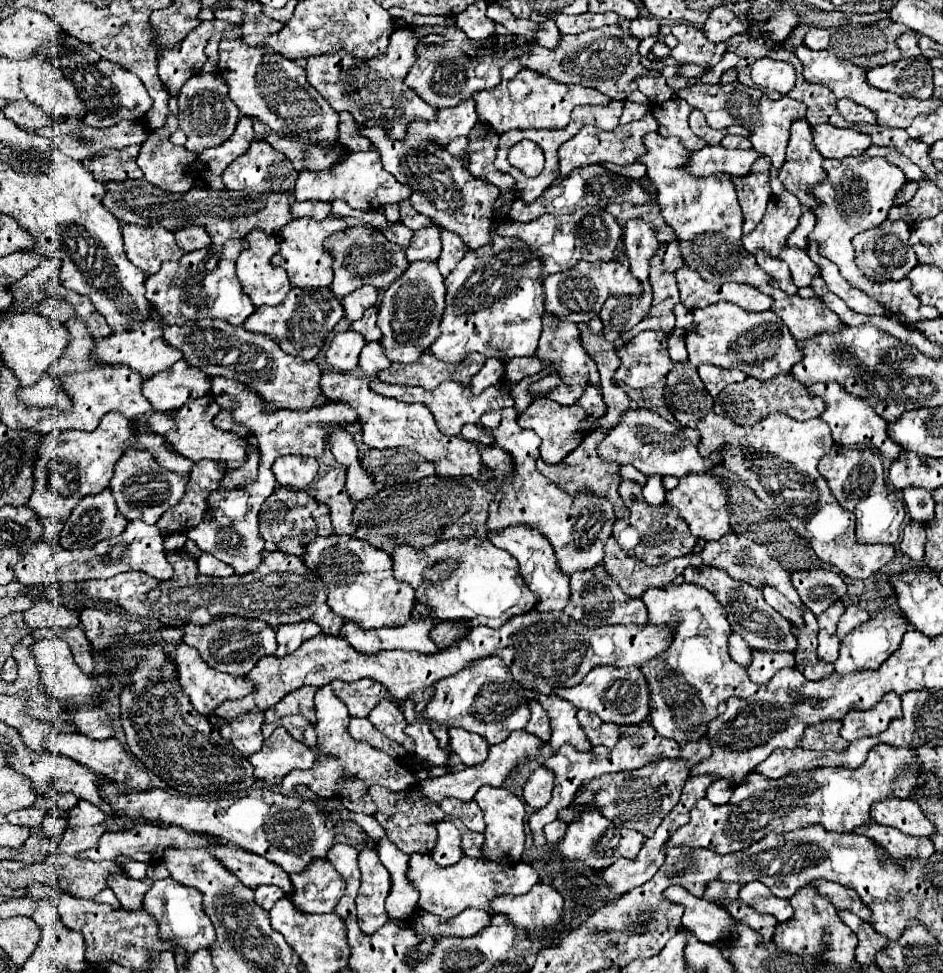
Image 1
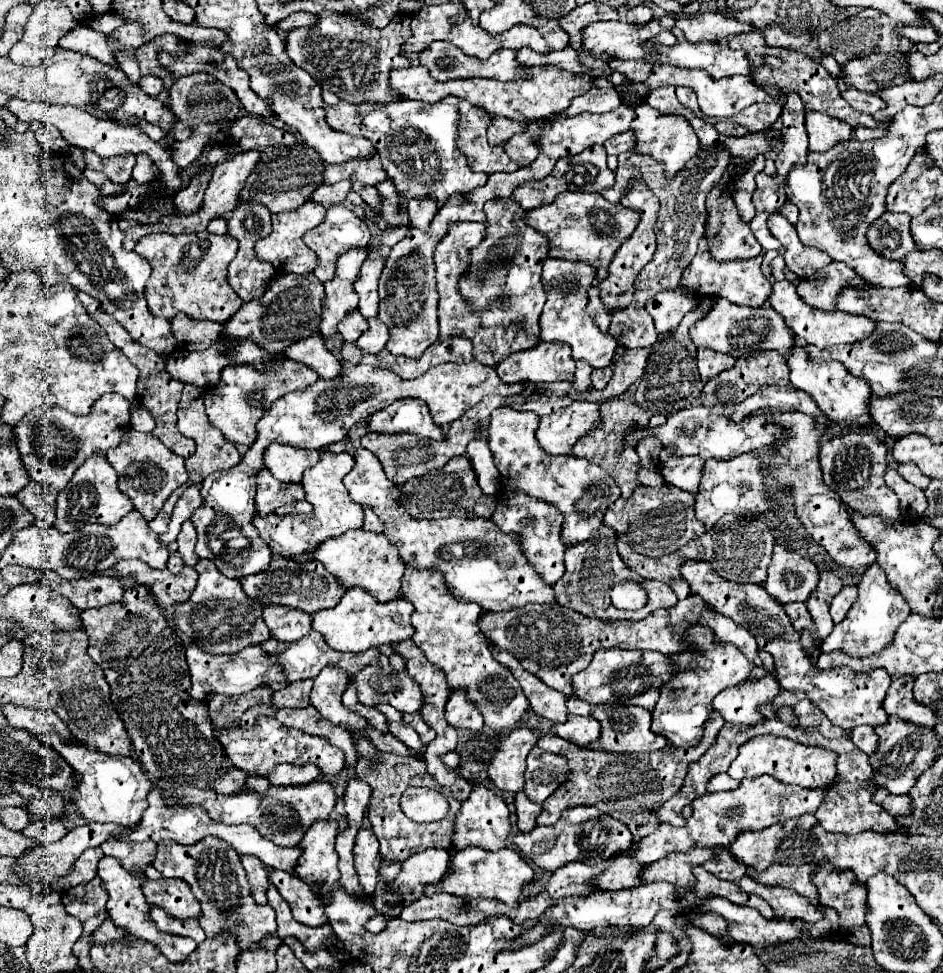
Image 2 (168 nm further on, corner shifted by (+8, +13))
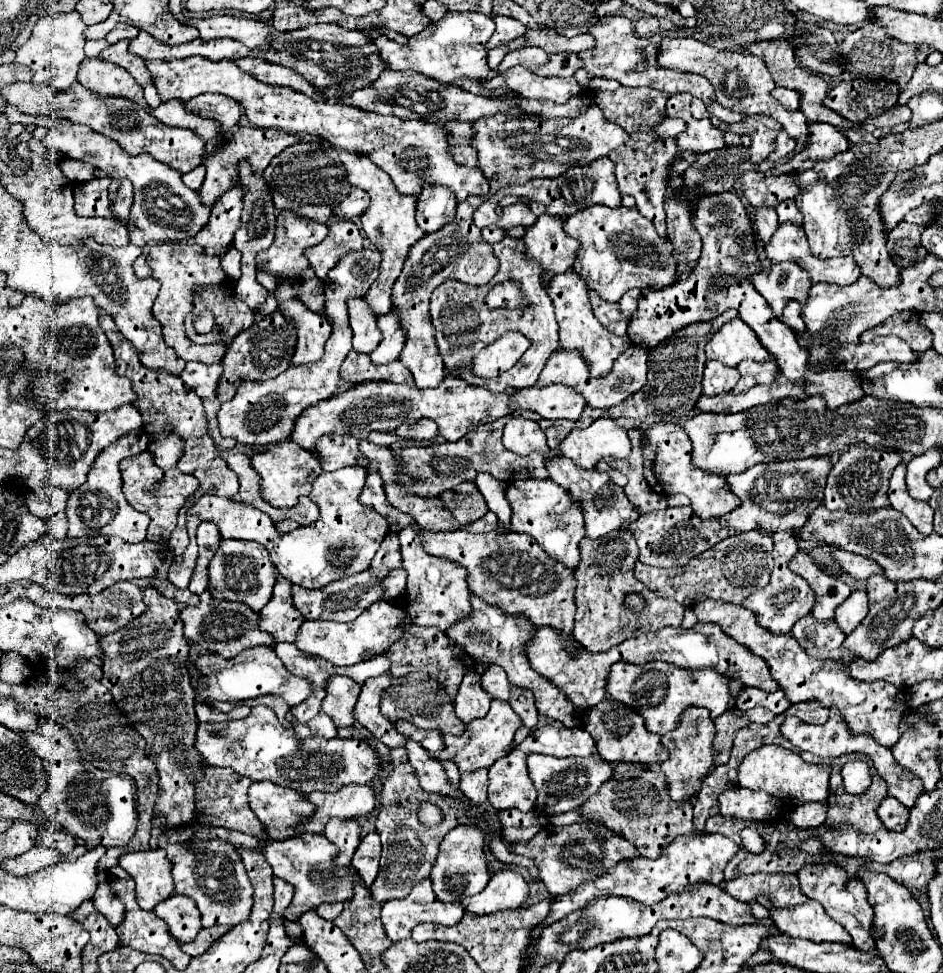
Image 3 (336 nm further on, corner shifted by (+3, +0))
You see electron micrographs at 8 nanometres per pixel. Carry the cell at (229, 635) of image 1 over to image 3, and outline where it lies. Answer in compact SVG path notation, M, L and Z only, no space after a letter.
M205 591L201 595L201 603L197 607L185 607L179 613L179 619L183 621L183 625L185 625L185 637L191 643L197 643L205 651L221 655L225 659L231 659L231 657L235 657L237 653L245 651L249 647L273 645L275 643L269 633L259 631L259 627L257 627L259 615L253 609L245 607L243 603L231 603L231 601L213 599L209 591Z

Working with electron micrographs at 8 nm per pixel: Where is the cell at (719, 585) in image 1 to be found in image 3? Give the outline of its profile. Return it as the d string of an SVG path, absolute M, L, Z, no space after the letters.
M705 599L697 603L693 611L699 617L699 621L717 623L731 639L735 639L739 645L745 645L753 655L761 657L771 669L771 677L779 683L779 687L785 691L785 697L791 703L819 701L825 707L837 705L853 733L867 733L883 747L893 747L893 743L899 741L899 735L901 735L899 721L907 705L905 705L903 691L897 689L895 685L887 681L871 681L871 683L855 681L849 675L849 669L845 669L845 663L821 661L821 659L809 657L789 633L771 635L767 629L759 627L755 615L741 605Z

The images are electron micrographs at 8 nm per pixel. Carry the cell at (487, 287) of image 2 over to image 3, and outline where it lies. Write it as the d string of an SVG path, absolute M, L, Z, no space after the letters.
M543 213L533 227L527 227L523 237L527 245L527 257L541 261L541 277L547 283L555 273L563 273L573 267L577 259L579 241L563 233L565 217L553 217Z

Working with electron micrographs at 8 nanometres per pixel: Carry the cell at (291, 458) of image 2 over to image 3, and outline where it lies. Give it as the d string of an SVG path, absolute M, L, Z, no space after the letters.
M285 441L283 445L273 445L263 451L251 451L251 465L261 477L261 497L269 501L269 505L277 509L287 509L297 505L301 495L307 495L311 491L313 481L321 475L319 461L301 445Z

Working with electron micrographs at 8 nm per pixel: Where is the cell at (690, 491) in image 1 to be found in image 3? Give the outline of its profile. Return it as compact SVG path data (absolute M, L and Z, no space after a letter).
M809 457L797 461L775 461L775 463L757 463L745 473L729 475L727 483L731 491L741 499L741 509L735 509L719 517L721 525L733 527L737 531L763 529L767 533L791 531L791 527L803 527L807 517L823 501L825 481L833 463L829 457Z

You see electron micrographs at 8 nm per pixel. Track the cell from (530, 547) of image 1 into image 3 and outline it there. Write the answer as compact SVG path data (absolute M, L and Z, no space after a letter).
M525 479L509 483L505 497L513 509L511 525L513 531L527 533L535 537L535 541L547 551L547 555L555 561L565 563L569 569L577 569L581 555L579 555L579 541L585 537L585 521L581 517L581 505L561 489L561 485L553 481L541 479Z

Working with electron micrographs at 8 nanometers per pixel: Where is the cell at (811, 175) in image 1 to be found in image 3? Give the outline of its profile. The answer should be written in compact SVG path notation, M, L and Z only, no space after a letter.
M683 37L683 39L663 39L663 45L659 47L659 65L665 69L677 69L677 71L693 71L703 77L707 77L717 93L717 101L725 105L727 109L733 109L743 115L769 115L775 121L783 125L783 129L797 141L797 143L807 143L809 133L807 133L807 119L801 111L787 111L773 95L771 91L775 89L775 81L771 79L763 57L755 57L751 53L739 53L739 51L719 51L711 45L705 45L697 39Z

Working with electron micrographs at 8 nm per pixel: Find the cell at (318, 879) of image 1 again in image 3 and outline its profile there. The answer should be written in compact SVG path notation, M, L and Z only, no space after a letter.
M333 817L325 827L325 837L339 847L335 863L345 867L351 863L351 857L361 843L361 825L355 819L337 819Z

